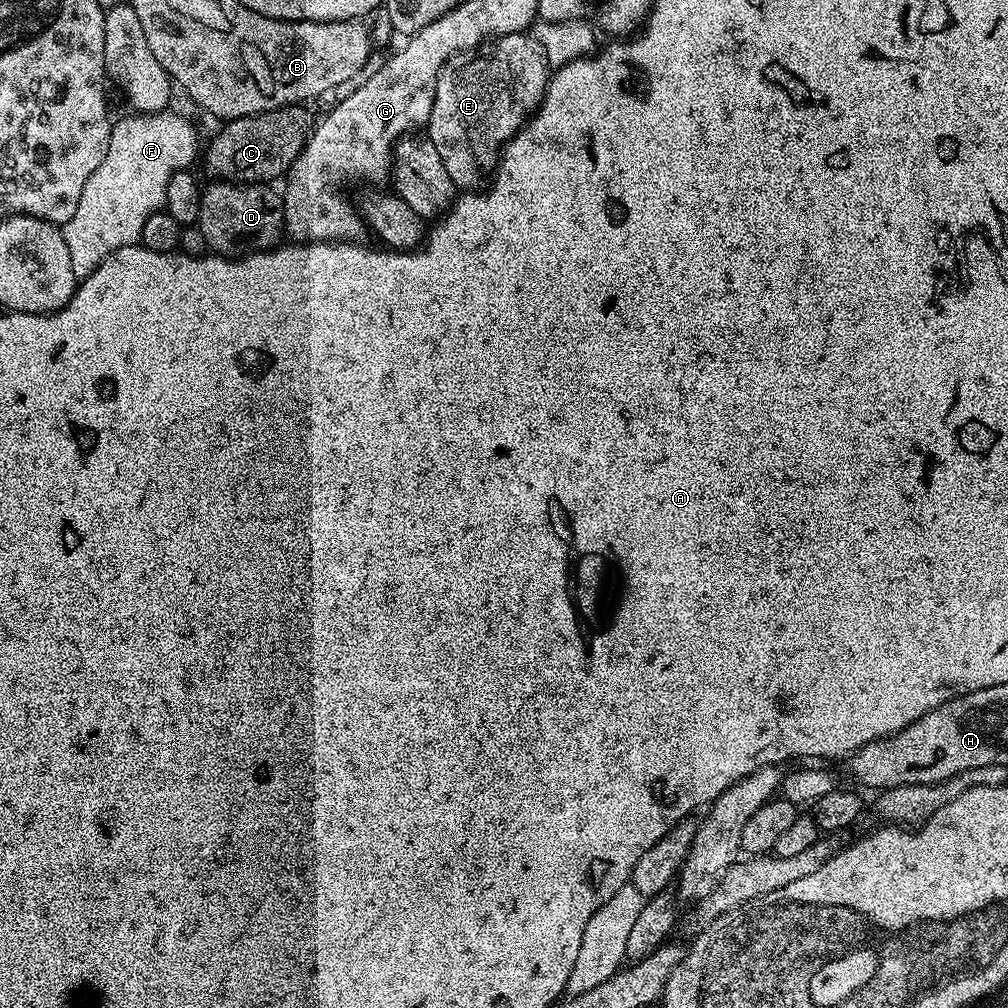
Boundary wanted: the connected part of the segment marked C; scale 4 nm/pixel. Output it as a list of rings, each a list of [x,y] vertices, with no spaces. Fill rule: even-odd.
[[[283,104],[281,108],[227,121],[221,127],[224,129],[209,142],[208,153],[204,156],[209,170],[216,175],[213,177],[237,184],[279,181],[304,149],[308,133],[314,127],[313,117],[308,117],[304,108],[307,107],[300,104]]]

